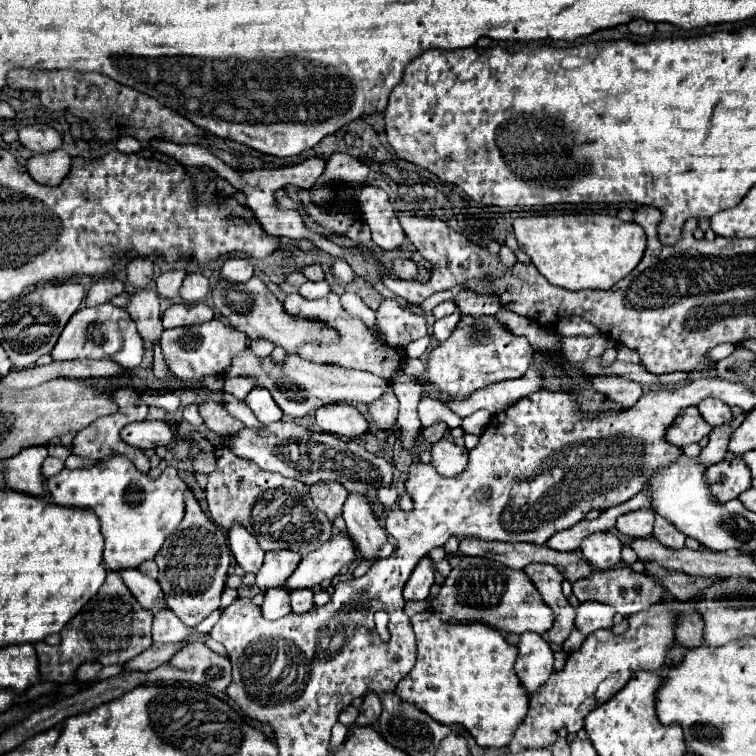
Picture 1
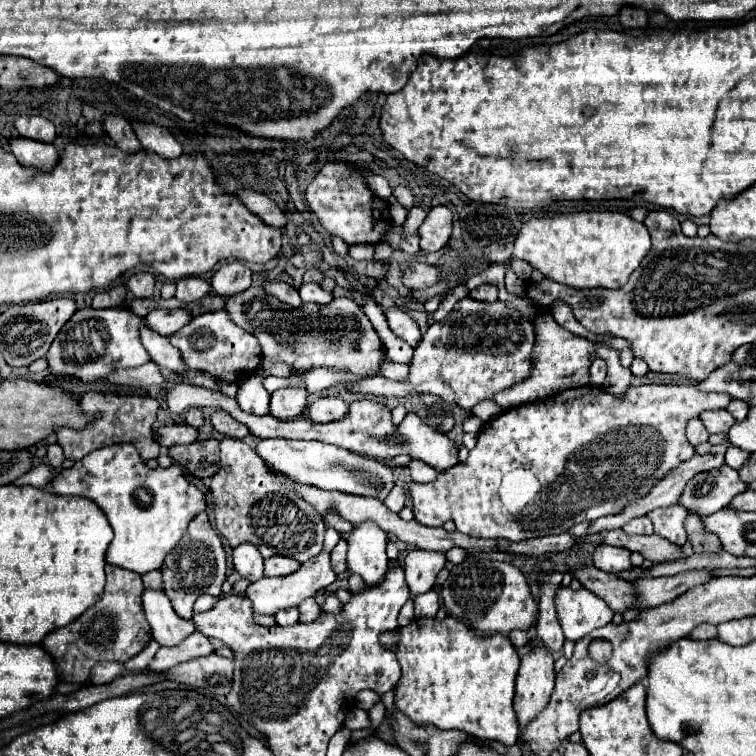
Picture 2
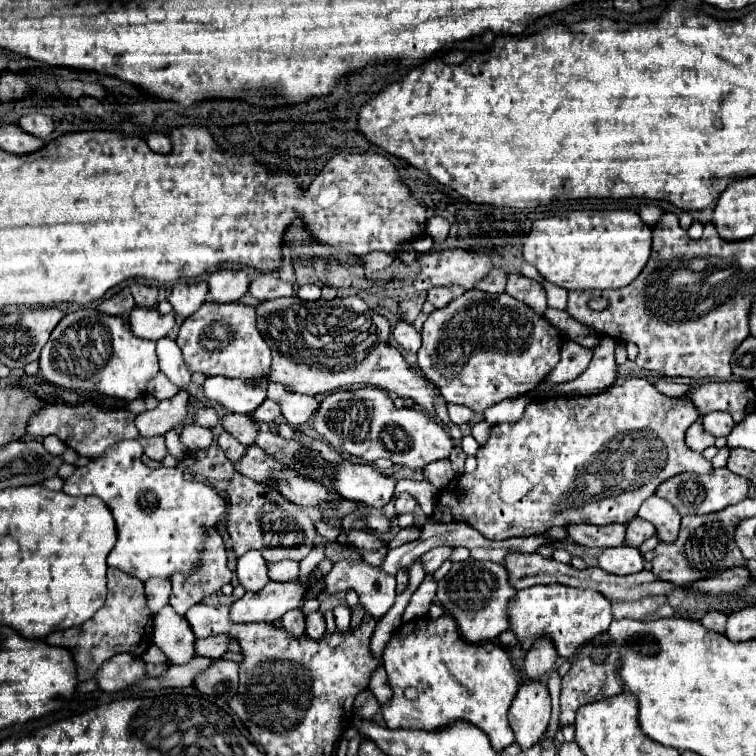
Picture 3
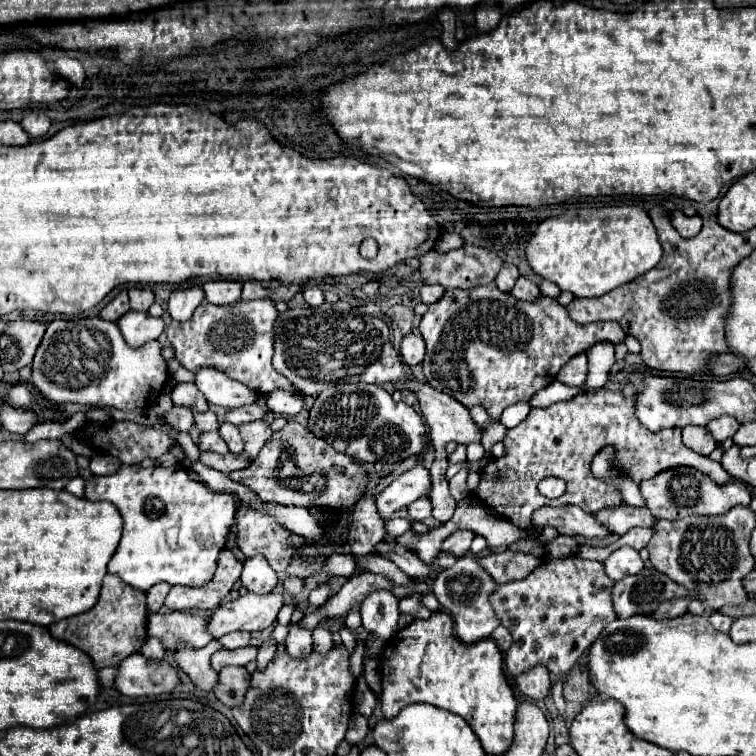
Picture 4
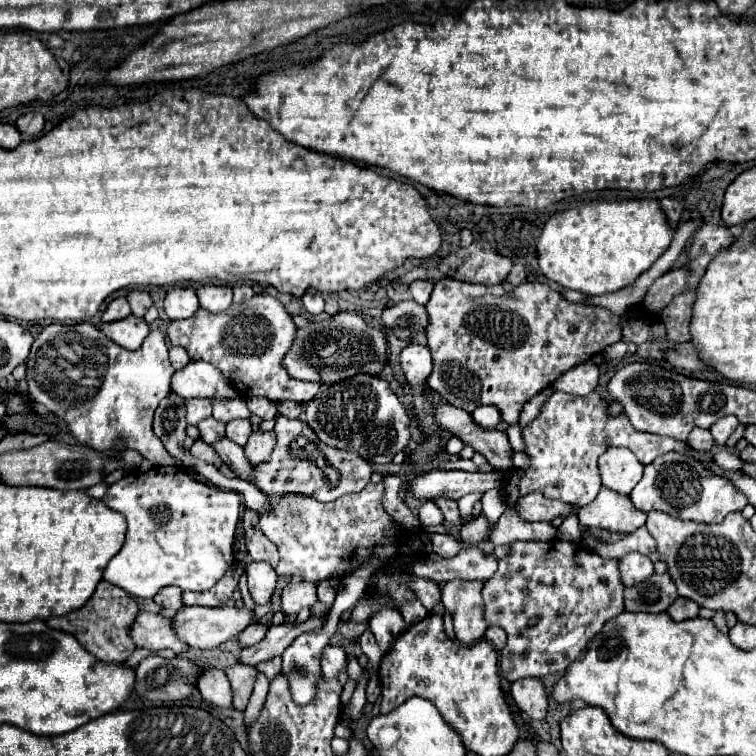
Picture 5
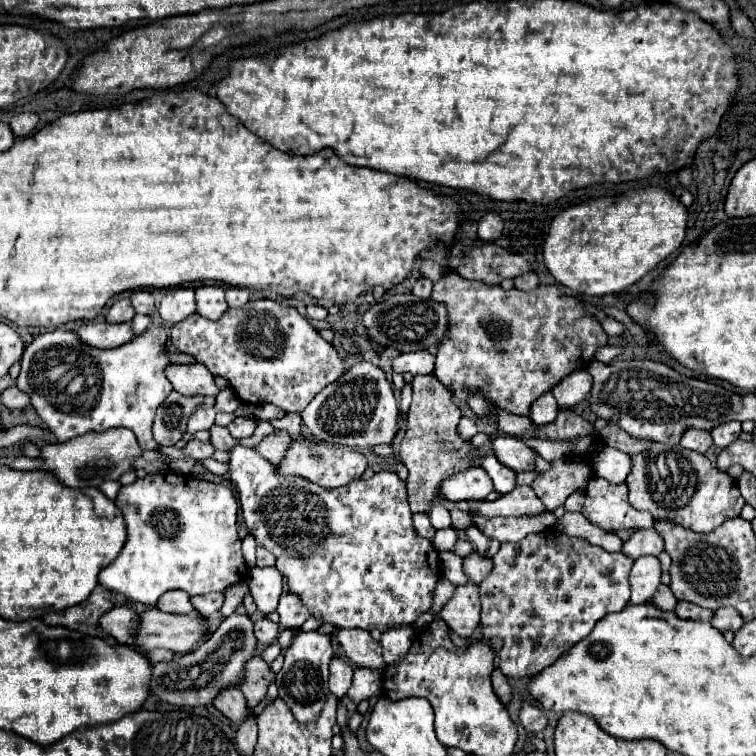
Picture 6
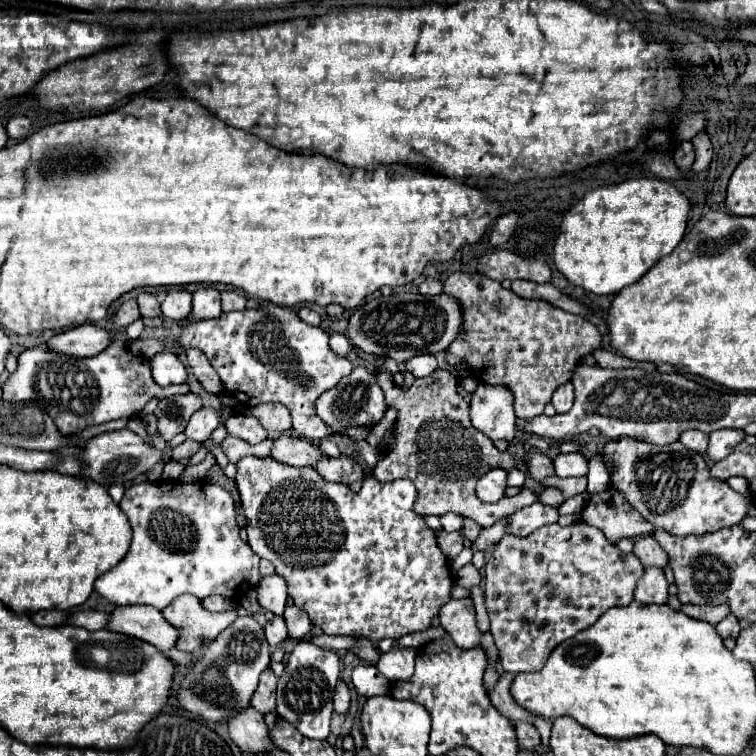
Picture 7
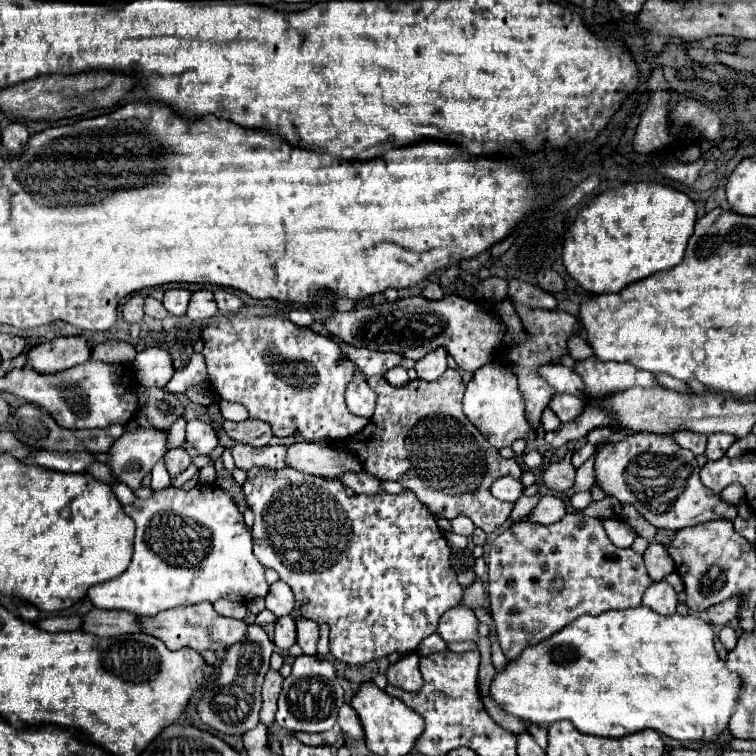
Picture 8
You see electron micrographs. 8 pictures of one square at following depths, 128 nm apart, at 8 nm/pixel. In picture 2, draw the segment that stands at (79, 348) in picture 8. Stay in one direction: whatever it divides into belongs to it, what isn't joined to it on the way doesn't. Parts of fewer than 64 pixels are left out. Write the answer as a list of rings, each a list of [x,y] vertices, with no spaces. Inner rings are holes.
[[[178,308],[178,310],[154,310],[144,318],[146,326],[162,336],[172,336],[178,332],[184,324],[190,322],[190,312]]]

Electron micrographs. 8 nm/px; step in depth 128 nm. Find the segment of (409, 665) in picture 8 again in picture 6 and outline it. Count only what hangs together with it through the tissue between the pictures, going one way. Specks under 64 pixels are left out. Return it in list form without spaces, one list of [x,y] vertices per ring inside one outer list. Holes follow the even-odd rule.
[[[410,626],[404,628],[392,628],[390,632],[382,634],[382,656],[386,666],[396,664],[396,660],[402,660],[408,654],[408,648],[412,646],[414,630]]]

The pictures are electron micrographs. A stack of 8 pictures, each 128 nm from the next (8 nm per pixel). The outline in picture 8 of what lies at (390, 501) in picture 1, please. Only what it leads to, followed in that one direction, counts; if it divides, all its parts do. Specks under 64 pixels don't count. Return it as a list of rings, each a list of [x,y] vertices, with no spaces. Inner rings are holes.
[[[466,516],[454,518],[452,520],[452,526],[454,526],[454,532],[456,534],[462,534],[462,536],[472,536],[472,532],[474,532],[474,524]]]

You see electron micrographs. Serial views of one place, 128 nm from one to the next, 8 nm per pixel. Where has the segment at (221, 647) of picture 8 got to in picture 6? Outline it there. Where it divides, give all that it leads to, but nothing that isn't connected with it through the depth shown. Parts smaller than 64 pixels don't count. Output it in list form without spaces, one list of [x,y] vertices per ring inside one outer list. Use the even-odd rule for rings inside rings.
[[[242,582],[242,584],[234,584],[232,588],[226,590],[226,600],[224,600],[224,606],[222,606],[222,616],[230,616],[232,612],[236,612],[238,604],[242,602],[242,598],[248,594],[248,586]],[[184,590],[166,592],[166,594],[158,600],[156,608],[162,610],[162,612],[168,612],[168,614],[192,614],[192,612],[196,612],[196,608],[192,608],[190,596],[188,596]]]

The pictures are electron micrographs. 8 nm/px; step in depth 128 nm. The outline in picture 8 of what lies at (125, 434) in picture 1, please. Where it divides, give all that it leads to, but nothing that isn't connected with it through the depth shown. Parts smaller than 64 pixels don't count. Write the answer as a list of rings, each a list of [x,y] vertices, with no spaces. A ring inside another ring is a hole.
[[[252,468],[248,470],[248,480],[242,486],[248,506],[254,510],[254,552],[256,558],[266,566],[278,572],[280,580],[284,580],[296,598],[296,608],[300,614],[308,620],[314,620],[318,624],[328,624],[330,626],[330,652],[338,662],[344,664],[368,664],[378,658],[386,658],[392,652],[398,654],[408,654],[418,648],[418,644],[428,638],[430,634],[436,632],[438,618],[448,610],[460,604],[462,600],[462,586],[456,580],[456,572],[450,564],[450,548],[442,532],[436,528],[434,518],[426,512],[422,502],[410,492],[404,490],[402,494],[376,494],[376,496],[348,496],[344,492],[344,484],[340,480],[328,480],[320,476],[310,476],[304,472],[296,472],[294,468],[284,468],[284,470],[266,470],[266,468]]]

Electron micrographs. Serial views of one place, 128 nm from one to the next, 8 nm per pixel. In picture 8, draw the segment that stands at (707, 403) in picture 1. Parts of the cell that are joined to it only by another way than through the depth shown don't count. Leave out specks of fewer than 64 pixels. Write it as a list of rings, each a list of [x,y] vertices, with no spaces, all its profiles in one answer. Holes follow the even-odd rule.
[[[710,434],[708,436],[708,446],[706,446],[706,456],[708,460],[718,460],[724,456],[724,452],[732,446],[736,438],[730,436],[730,434]]]

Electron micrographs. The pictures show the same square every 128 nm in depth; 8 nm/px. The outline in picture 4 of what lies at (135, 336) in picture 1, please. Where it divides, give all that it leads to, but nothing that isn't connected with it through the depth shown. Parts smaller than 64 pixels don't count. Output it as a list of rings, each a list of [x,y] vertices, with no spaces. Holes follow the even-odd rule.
[[[58,318],[48,324],[40,348],[36,350],[32,362],[32,384],[40,390],[44,398],[56,404],[74,402],[88,406],[90,410],[108,408],[122,412],[146,412],[154,404],[154,400],[162,394],[168,382],[166,360],[164,356],[160,356],[160,352],[162,346],[158,340],[150,340],[138,350],[130,348],[124,342],[116,322],[106,322],[102,318],[72,318],[72,320]]]

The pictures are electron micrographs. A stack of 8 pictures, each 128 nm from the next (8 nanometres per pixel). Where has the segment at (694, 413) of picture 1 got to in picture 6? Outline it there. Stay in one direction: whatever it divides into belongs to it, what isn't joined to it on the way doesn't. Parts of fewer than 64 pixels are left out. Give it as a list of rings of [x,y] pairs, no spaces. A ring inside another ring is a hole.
[[[690,428],[688,432],[684,432],[680,444],[682,444],[682,448],[696,450],[696,452],[704,454],[704,452],[712,446],[712,436],[710,436],[708,430],[696,430],[696,428]]]

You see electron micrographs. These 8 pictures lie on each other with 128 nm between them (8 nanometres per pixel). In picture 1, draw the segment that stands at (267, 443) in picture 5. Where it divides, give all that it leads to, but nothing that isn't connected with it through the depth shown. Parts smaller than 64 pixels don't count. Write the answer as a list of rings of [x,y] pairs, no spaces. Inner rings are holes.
[[[212,400],[202,402],[200,416],[204,418],[204,424],[218,436],[232,436],[232,432],[240,432],[242,428],[240,420],[232,418],[222,404],[212,402]]]

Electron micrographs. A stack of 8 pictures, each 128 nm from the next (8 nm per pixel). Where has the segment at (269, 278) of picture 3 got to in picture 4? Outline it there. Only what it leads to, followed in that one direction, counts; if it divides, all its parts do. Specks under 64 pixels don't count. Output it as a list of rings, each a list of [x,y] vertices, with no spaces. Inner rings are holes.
[[[246,280],[242,282],[242,298],[244,300],[252,300],[252,298],[264,298],[266,296],[266,288],[258,282],[252,282],[252,280]]]

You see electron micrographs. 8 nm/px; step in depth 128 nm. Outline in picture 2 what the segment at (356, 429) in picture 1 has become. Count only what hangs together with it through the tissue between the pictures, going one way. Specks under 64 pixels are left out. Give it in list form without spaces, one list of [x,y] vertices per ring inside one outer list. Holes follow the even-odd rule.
[[[318,398],[312,402],[300,418],[312,420],[312,422],[330,422],[330,420],[340,420],[348,412],[348,404],[342,398]]]

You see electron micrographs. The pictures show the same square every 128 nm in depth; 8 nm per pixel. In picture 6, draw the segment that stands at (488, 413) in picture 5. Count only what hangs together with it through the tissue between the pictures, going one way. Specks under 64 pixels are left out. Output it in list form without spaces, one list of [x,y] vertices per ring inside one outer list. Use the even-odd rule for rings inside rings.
[[[468,396],[468,406],[474,410],[474,414],[478,414],[478,416],[482,416],[482,414],[486,414],[488,410],[490,410],[490,406],[488,406],[488,402],[484,400],[484,396]],[[500,410],[498,412],[498,426],[500,426],[500,432],[504,432],[504,434],[522,436],[534,426],[534,422],[528,416],[514,416],[514,414]]]

